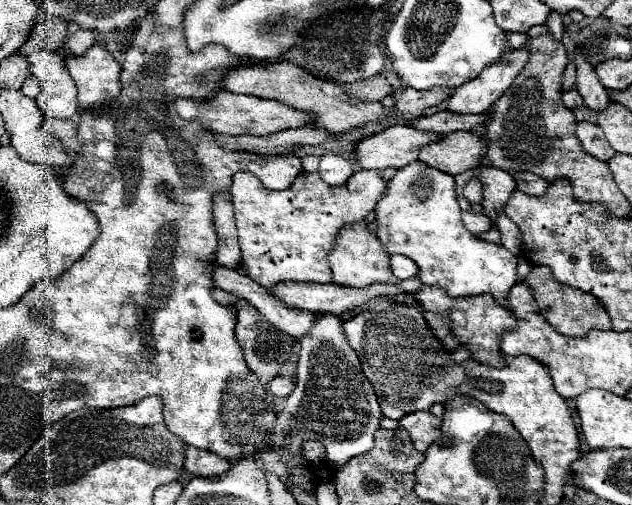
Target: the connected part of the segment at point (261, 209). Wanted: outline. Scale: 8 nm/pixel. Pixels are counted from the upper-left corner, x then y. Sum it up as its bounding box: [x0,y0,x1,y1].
[231,170,389,288]

